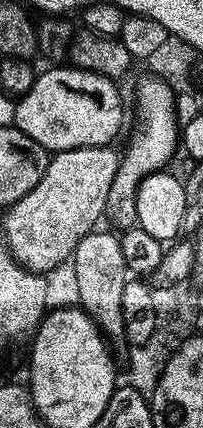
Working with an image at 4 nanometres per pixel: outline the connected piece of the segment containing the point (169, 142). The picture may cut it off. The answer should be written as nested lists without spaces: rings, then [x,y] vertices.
[[[152,75],[137,85],[135,99],[137,101],[137,135],[132,139],[127,153],[121,157],[120,165],[116,169],[115,178],[111,181],[110,190],[107,191],[106,206],[104,207],[104,220],[112,230],[122,233],[138,226],[138,211],[135,206],[138,202],[138,187],[142,180],[151,173],[160,172],[164,165],[179,147],[179,124],[175,117],[177,97],[173,88],[168,83]]]

